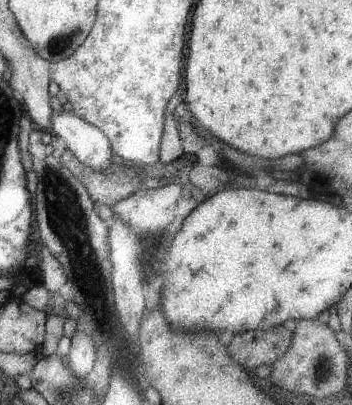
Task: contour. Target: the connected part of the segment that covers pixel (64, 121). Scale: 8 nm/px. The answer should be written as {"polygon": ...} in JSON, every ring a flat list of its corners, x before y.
{"polygon":[[52,111,48,131,62,139,65,147,86,167,104,171,113,153,108,138,94,125,76,117,72,111]]}

